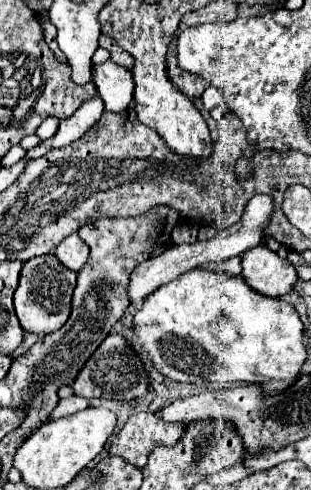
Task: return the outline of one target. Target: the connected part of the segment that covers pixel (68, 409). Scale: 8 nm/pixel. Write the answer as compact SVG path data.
M68 397L68 399L60 399L58 405L54 407L54 411L50 413L50 417L44 421L44 423L50 423L54 419L60 419L60 417L66 417L66 415L74 415L76 411L82 411L88 407L88 399L84 397Z

